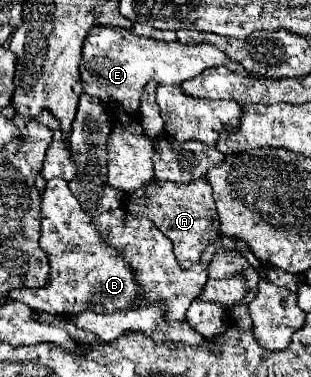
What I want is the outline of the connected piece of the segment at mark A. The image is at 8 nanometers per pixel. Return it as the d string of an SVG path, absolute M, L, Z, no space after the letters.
M206 179L192 183L168 183L168 181L150 181L144 189L138 189L126 195L126 209L134 217L146 217L172 241L176 259L182 269L190 269L200 261L200 253L214 243L220 235L220 223L216 205L212 199L212 187Z

